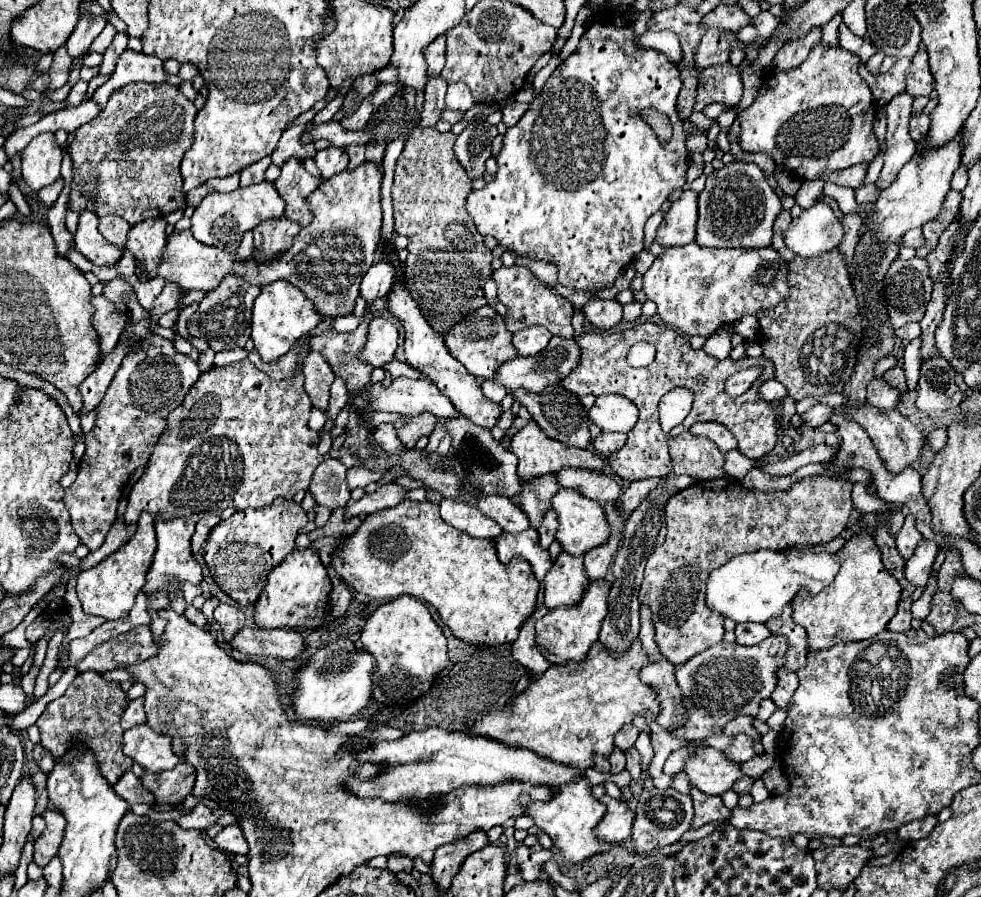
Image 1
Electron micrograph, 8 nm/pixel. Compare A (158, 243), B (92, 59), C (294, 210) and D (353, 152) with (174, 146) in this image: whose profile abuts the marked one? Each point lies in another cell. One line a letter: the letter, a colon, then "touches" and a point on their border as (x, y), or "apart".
A: touches (148, 218)
B: apart
C: apart
D: apart

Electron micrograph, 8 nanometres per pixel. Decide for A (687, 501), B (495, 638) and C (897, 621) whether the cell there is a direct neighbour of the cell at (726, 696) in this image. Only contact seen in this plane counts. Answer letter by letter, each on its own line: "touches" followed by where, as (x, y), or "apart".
A: touches (700, 652)
B: apart
C: apart

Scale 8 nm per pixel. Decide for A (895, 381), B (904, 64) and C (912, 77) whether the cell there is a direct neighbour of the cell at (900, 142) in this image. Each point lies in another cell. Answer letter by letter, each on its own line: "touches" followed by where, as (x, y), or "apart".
A: apart
B: touches (892, 98)
C: touches (909, 93)

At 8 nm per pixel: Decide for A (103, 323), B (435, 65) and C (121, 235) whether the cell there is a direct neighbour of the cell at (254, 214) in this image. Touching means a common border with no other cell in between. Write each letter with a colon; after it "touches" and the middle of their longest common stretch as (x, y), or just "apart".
A: apart
B: apart
C: apart

